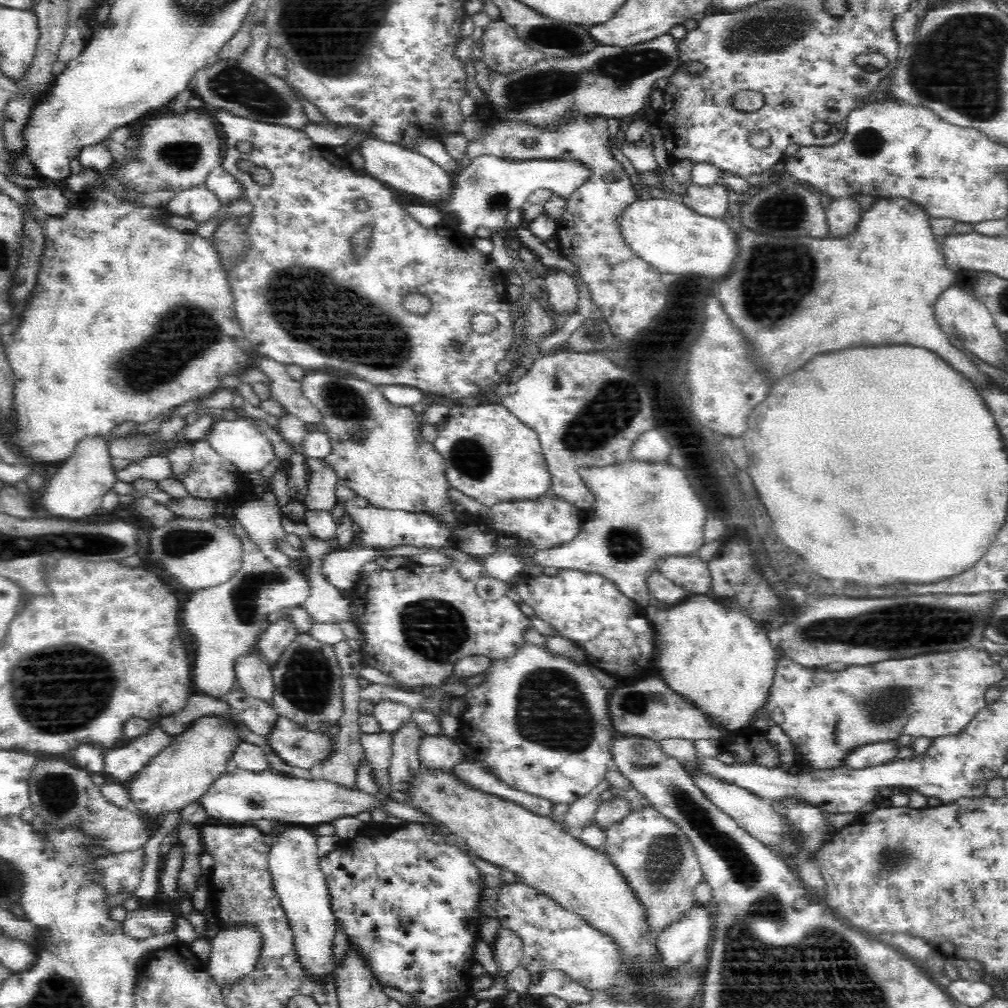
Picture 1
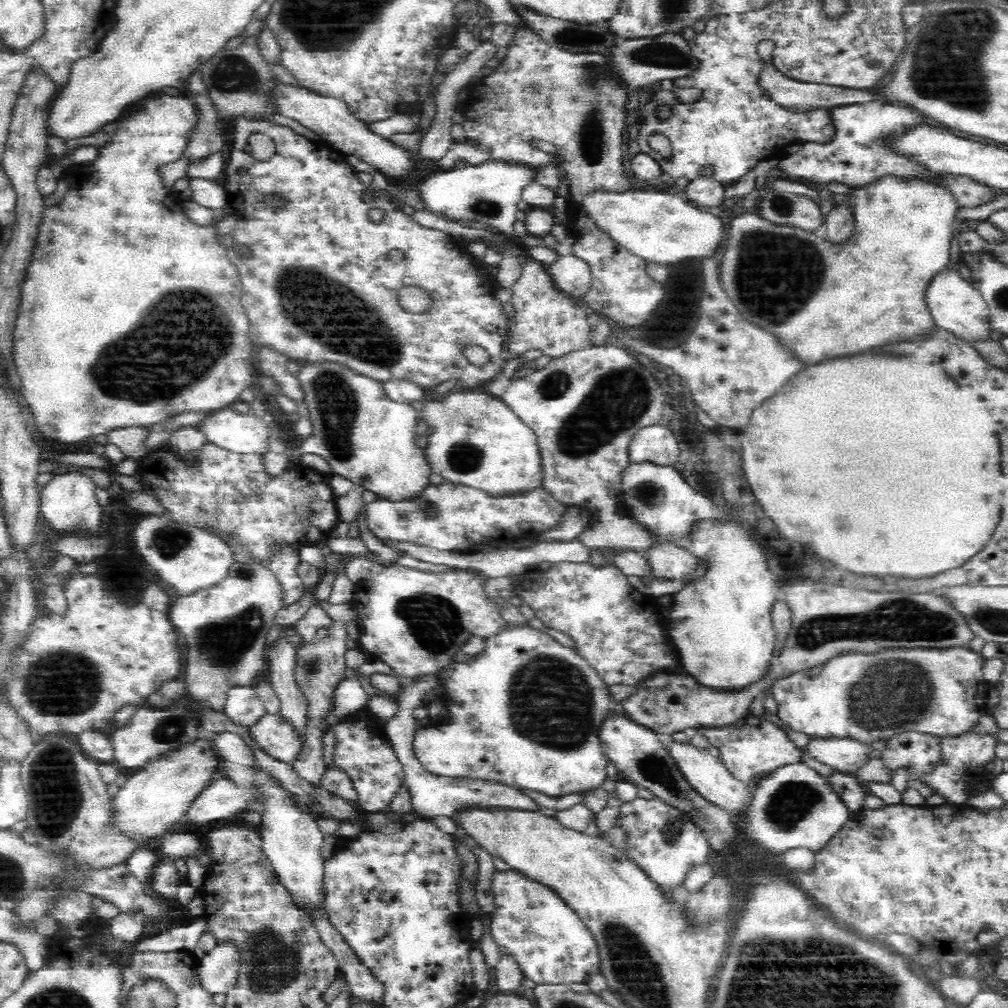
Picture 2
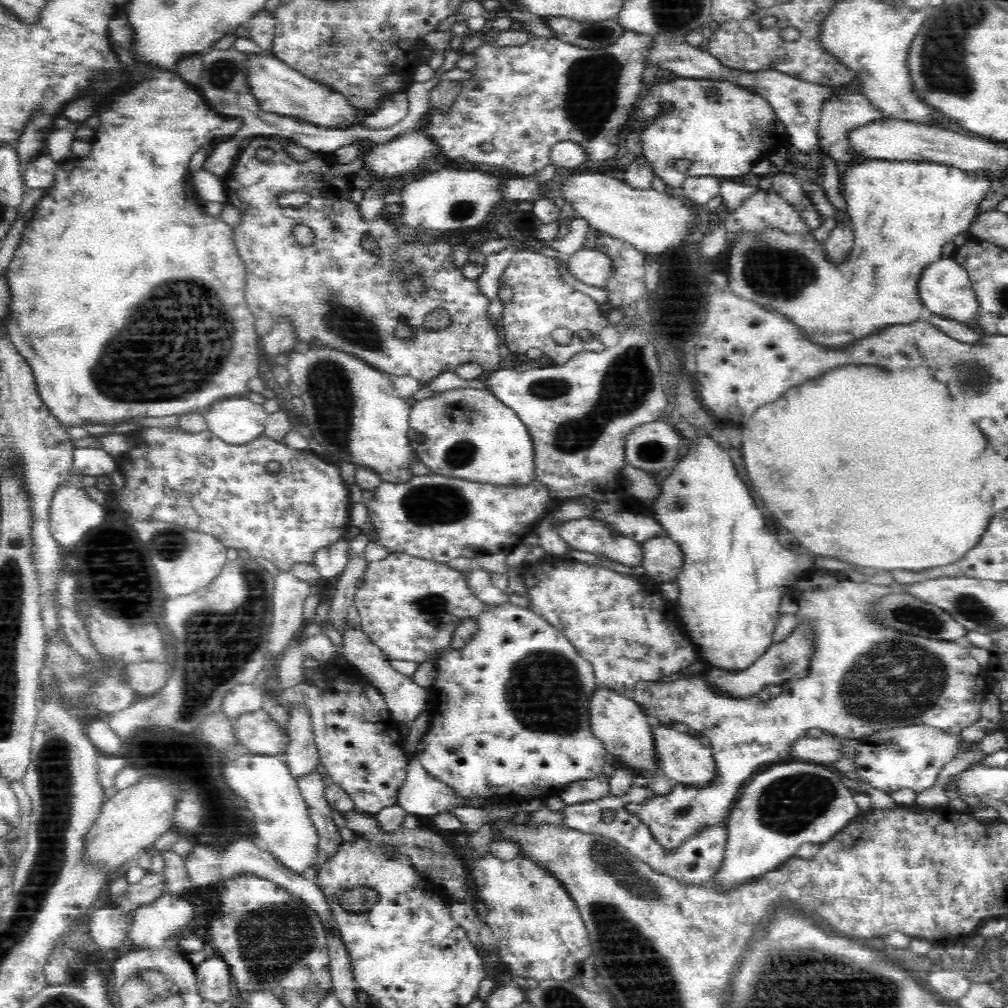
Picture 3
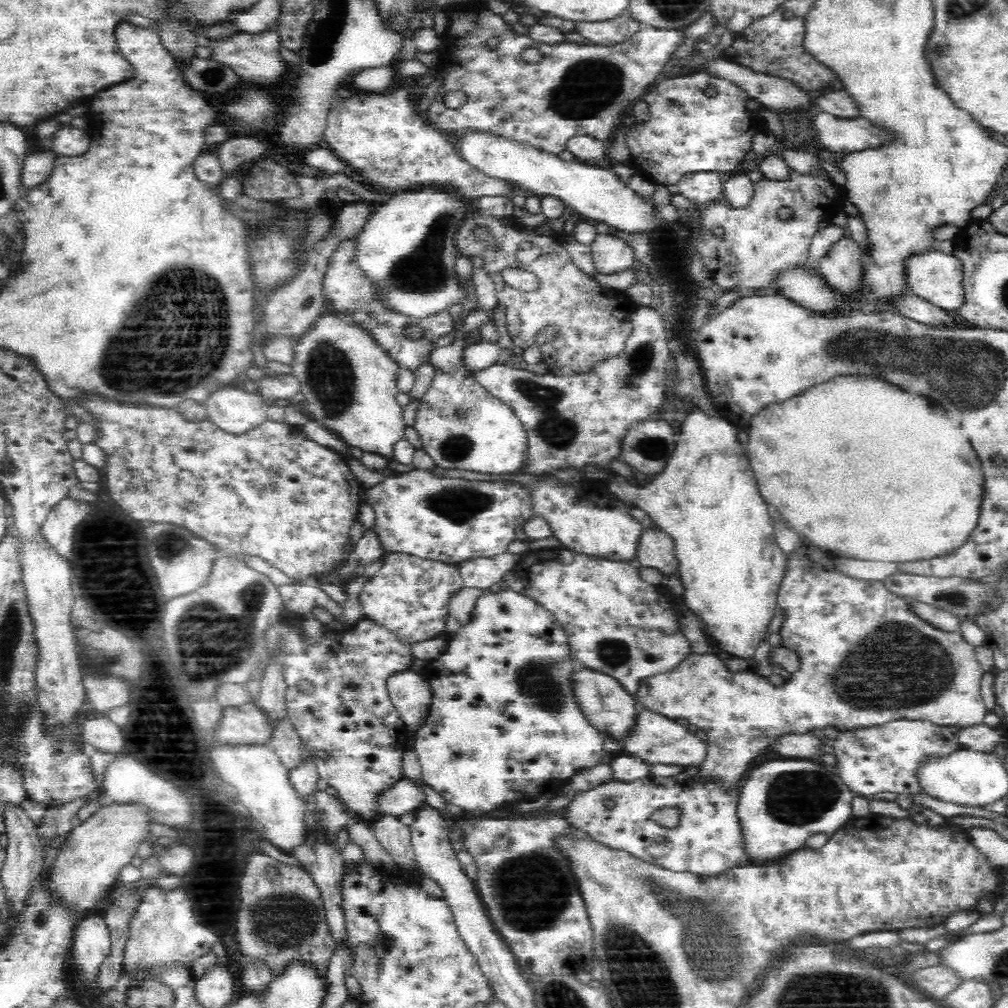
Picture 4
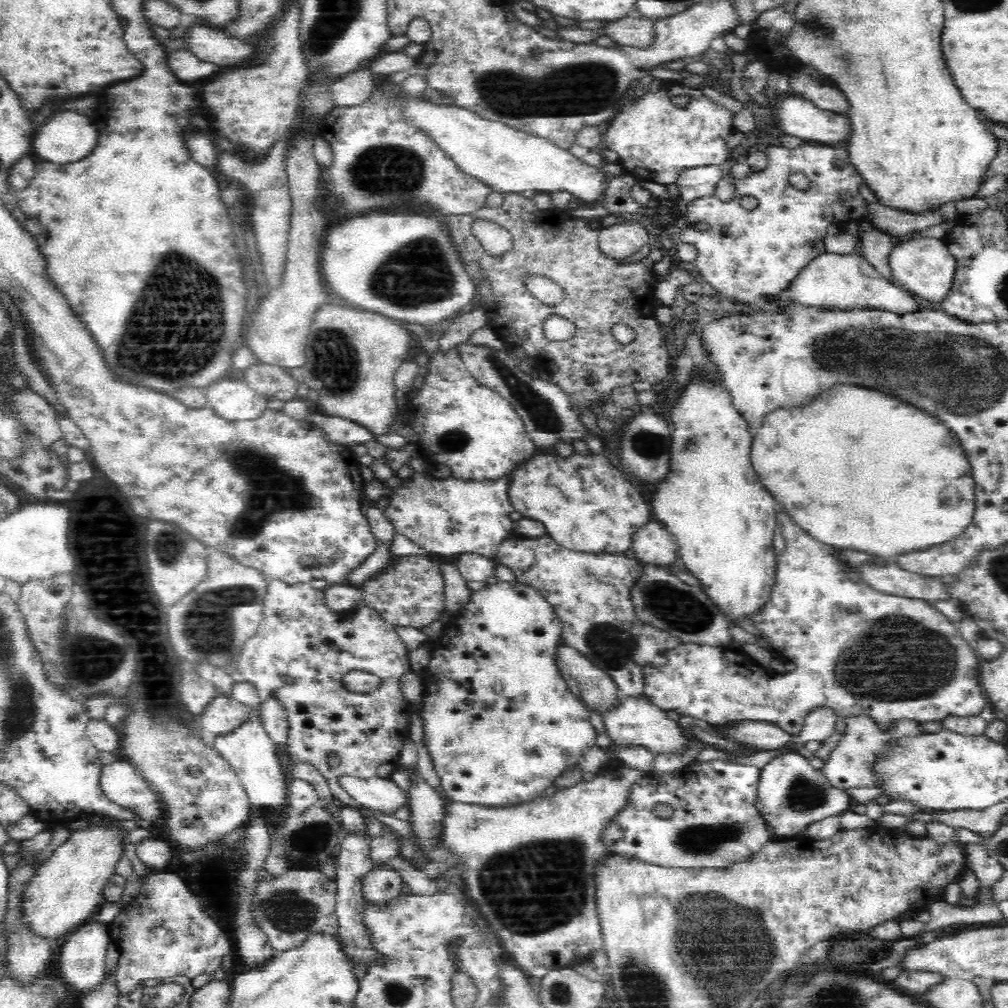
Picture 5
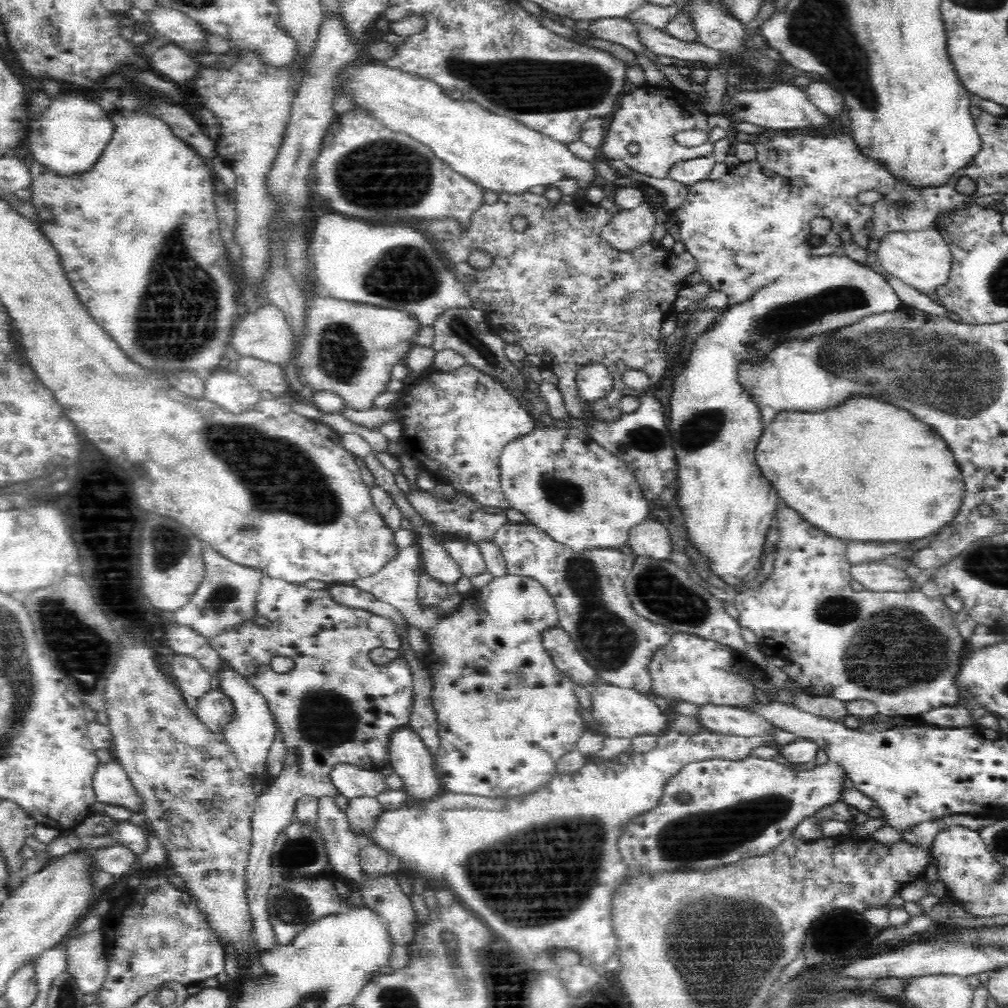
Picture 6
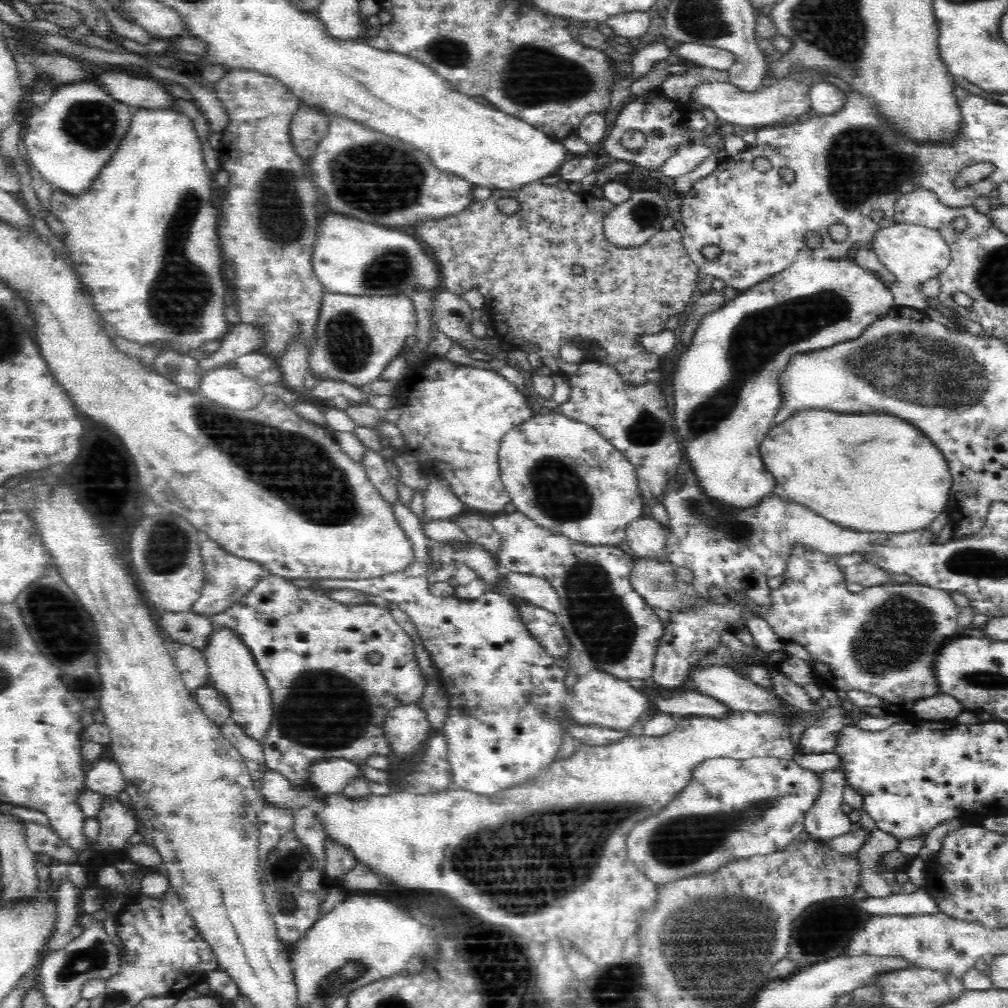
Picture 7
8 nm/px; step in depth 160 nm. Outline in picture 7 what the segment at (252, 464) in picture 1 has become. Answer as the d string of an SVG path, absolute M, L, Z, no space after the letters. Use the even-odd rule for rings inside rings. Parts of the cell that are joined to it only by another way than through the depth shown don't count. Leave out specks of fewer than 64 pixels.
M226 364L205 370L198 392L226 408L239 411L254 408L265 396L255 380Z

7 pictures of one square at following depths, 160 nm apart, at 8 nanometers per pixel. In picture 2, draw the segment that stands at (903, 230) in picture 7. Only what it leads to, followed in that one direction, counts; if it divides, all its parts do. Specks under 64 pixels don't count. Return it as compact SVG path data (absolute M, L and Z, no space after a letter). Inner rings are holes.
M956 268L935 276L933 283L928 287L926 300L937 328L951 332L970 344L992 341L991 314L988 305L982 295L962 279Z

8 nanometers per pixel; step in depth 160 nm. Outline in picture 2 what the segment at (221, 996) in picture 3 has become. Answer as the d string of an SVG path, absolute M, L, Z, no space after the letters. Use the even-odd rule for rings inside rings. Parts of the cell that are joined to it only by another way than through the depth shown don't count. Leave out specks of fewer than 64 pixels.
M220 940L201 958L199 979L203 987L212 994L226 993L237 983L242 951L233 940Z

